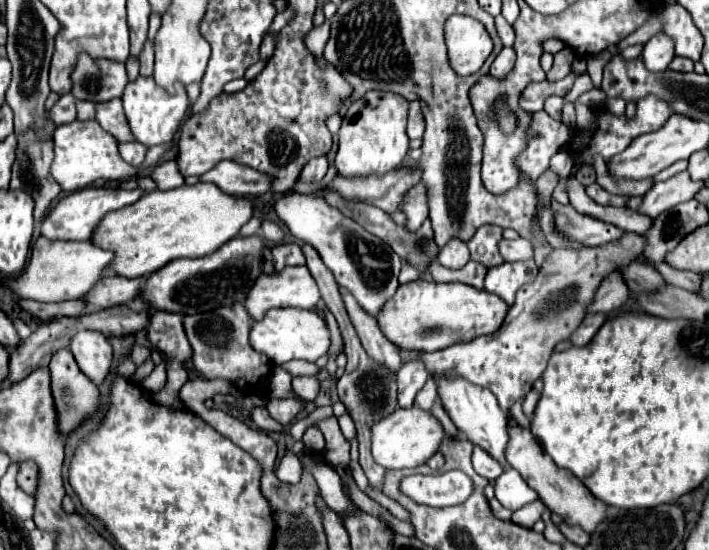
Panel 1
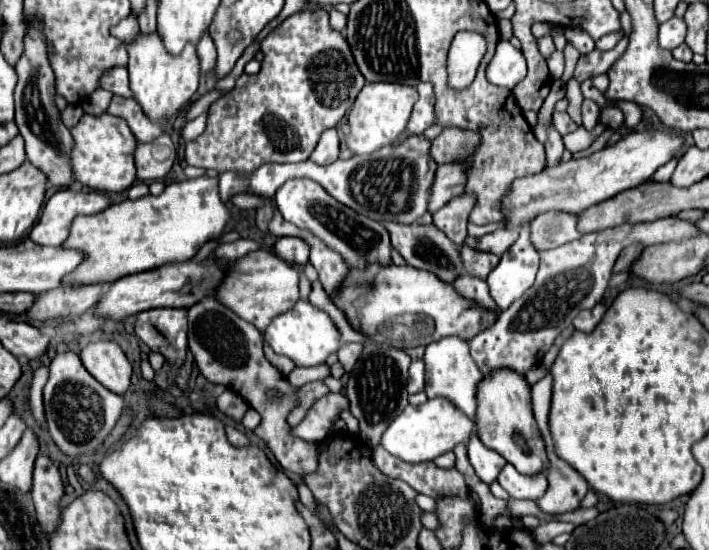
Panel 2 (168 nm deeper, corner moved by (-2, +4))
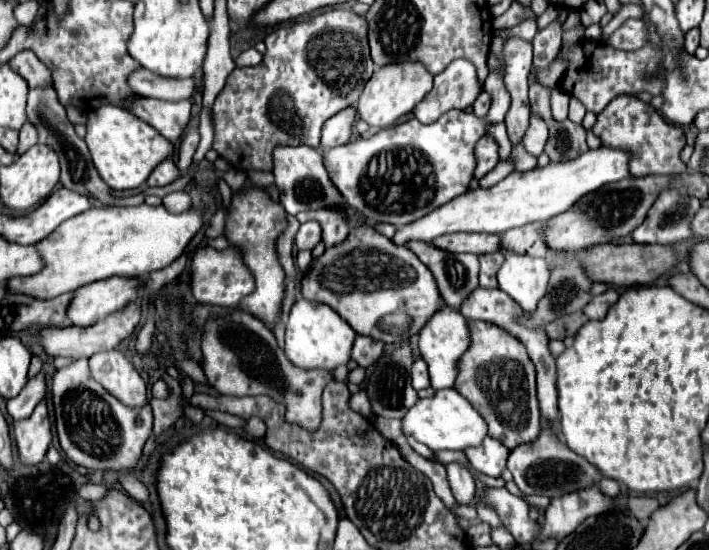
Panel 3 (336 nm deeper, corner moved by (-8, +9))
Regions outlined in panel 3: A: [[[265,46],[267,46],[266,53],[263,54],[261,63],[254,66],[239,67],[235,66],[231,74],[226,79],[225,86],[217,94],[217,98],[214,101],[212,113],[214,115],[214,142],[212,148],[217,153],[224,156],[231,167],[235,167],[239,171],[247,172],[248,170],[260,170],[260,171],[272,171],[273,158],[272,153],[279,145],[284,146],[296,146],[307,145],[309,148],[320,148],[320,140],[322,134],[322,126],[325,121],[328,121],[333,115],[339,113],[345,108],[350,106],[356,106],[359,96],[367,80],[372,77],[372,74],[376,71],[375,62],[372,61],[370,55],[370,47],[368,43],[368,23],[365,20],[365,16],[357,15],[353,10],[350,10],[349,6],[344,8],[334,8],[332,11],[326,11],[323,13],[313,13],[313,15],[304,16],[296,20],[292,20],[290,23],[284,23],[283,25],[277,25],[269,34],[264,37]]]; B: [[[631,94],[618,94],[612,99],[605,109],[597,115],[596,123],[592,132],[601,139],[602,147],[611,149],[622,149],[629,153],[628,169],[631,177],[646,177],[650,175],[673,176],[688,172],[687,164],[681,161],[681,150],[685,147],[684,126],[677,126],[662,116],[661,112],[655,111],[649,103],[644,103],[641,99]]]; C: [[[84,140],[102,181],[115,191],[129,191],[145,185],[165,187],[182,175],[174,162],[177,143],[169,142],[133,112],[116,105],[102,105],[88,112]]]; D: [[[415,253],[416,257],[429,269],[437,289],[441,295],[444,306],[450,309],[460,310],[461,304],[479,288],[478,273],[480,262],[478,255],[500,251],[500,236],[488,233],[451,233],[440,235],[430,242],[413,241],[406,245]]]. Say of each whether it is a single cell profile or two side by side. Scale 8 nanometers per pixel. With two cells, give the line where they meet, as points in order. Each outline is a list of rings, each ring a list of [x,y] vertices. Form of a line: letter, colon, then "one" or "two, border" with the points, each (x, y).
A: one
B: one
C: two, border (174, 158), (164, 159), (150, 173), (145, 184)
D: two, border (429, 244), (448, 252), (470, 252), (477, 256)

